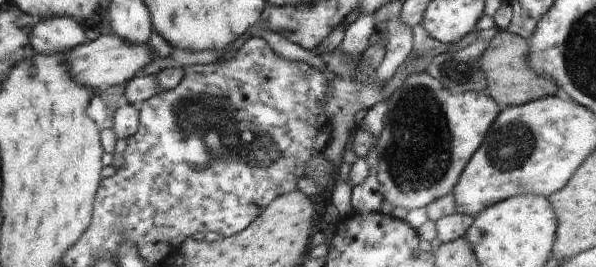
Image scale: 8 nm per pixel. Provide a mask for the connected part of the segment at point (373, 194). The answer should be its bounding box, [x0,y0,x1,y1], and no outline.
[351,147,382,214]

